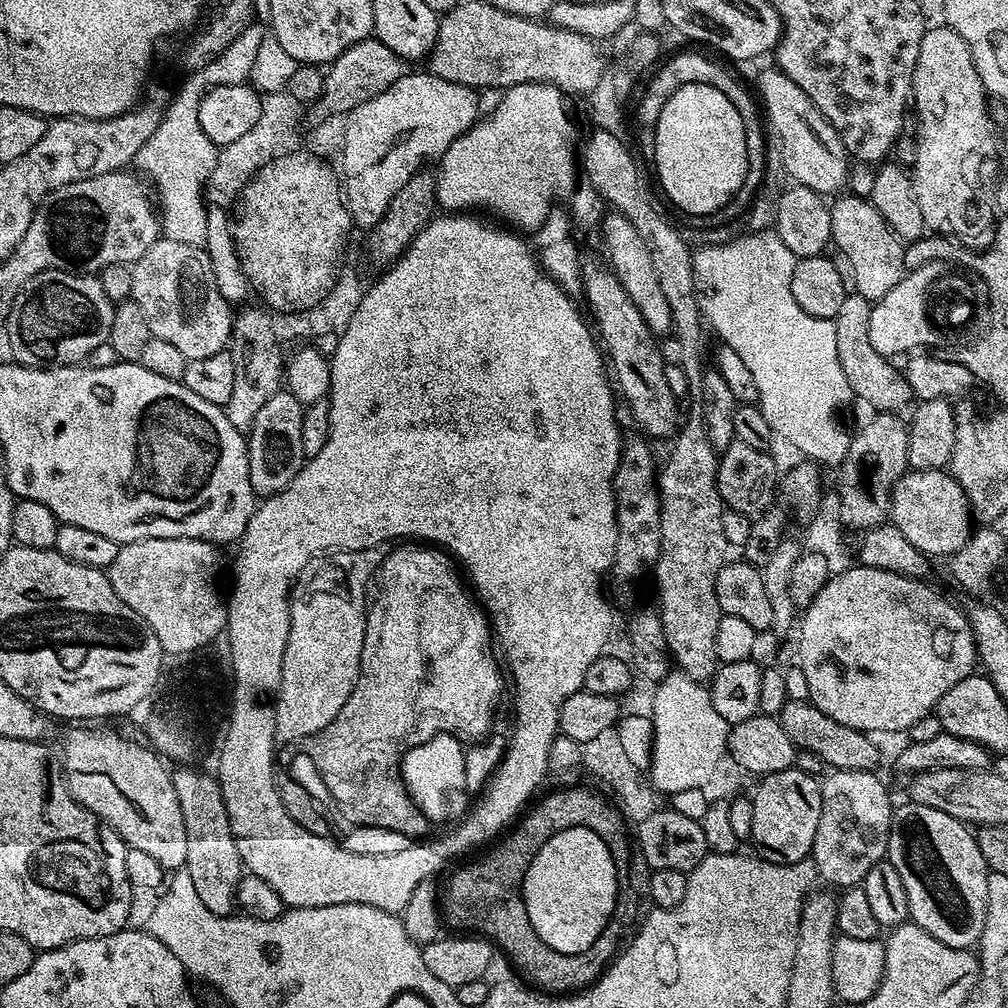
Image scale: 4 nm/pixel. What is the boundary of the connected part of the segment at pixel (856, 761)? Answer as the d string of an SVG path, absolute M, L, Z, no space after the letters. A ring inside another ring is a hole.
M788 699L778 719L782 730L786 730L786 738L790 738L799 751L818 754L829 769L870 772L877 767L875 764L880 760L880 748L872 741L875 739L869 733L842 726L842 722L834 722L830 714L822 714L822 710L818 710L818 706L814 706L809 699Z

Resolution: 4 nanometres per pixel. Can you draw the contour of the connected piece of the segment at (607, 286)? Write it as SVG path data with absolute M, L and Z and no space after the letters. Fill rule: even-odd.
M607 263L583 265L582 296L588 299L588 308L593 316L591 319L602 341L603 351L610 361L615 387L622 400L624 395L637 426L648 436L671 437L681 423L682 408L680 412L679 406L676 405L679 404L677 396L670 394L664 369L666 357L656 345L657 337L646 326L646 318L642 318L638 306L630 302L630 294L622 290L622 282L618 282L616 273Z

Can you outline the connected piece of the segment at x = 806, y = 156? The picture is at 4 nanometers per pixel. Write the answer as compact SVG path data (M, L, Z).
M769 66L761 74L758 96L771 131L773 128L780 135L778 151L784 160L785 173L791 179L793 176L792 180L797 185L810 190L821 194L839 193L839 188L850 180L850 157L842 138L838 138L834 126L820 113L818 106L814 106L804 91L794 86L794 82L790 82L790 78L786 78L786 74L775 66Z

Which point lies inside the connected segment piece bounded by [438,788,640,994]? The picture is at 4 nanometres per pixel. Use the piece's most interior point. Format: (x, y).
(487, 894)

